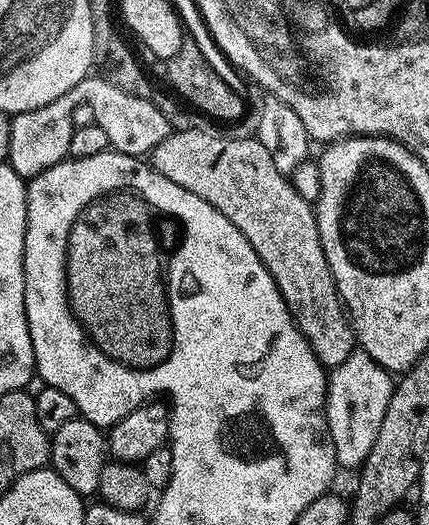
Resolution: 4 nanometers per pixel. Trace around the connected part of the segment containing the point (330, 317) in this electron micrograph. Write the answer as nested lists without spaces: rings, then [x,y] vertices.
[[[203,127],[188,131],[171,131],[164,139],[164,143],[160,143],[153,151],[152,164],[154,169],[160,171],[160,175],[164,175],[164,179],[172,179],[172,183],[184,187],[184,191],[192,191],[192,195],[200,195],[200,199],[204,199],[204,203],[216,207],[216,211],[220,211],[220,215],[224,215],[224,219],[228,219],[232,223],[232,227],[236,227],[236,231],[240,231],[240,235],[244,235],[244,239],[248,239],[252,251],[256,251],[256,255],[262,260],[264,267],[272,275],[280,295],[285,299],[286,304],[290,306],[290,313],[294,317],[294,325],[304,335],[304,339],[308,339],[308,347],[312,347],[318,362],[327,370],[336,368],[336,366],[344,363],[344,359],[348,359],[348,355],[352,355],[356,351],[356,338],[348,320],[346,307],[342,304],[342,296],[338,293],[334,276],[328,267],[328,259],[324,259],[324,247],[320,243],[320,231],[318,230],[315,206],[311,202],[305,201],[296,191],[293,180],[287,174],[281,173],[276,167],[276,163],[272,163],[272,155],[268,155],[268,147],[264,147],[264,143],[260,143],[257,136],[235,137],[227,135],[227,137],[221,137],[218,133],[209,133],[208,129]]]

